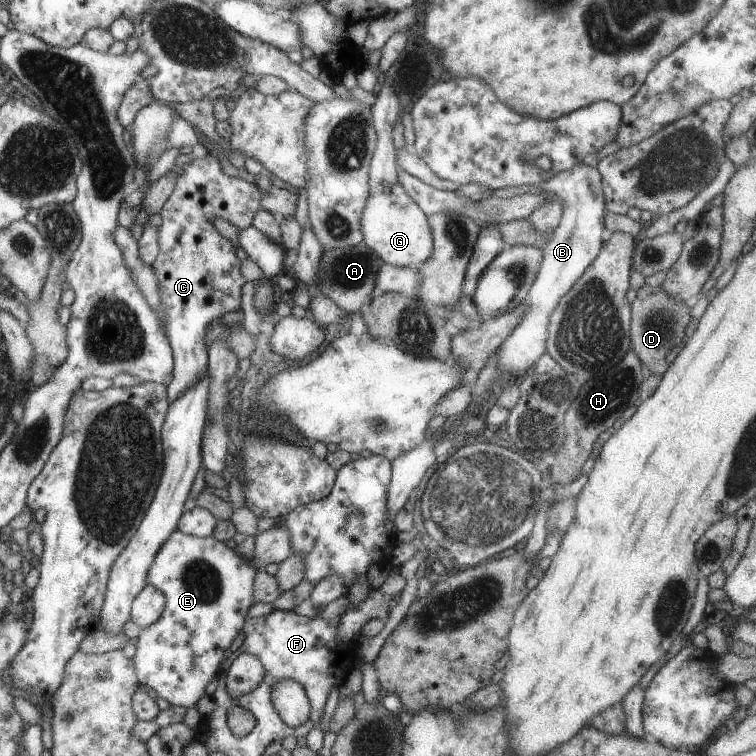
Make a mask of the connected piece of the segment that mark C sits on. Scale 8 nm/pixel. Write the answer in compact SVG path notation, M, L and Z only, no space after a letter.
M213 155L193 158L187 165L176 168L174 189L158 212L161 224L158 228L158 253L151 266L158 280L160 303L164 308L163 330L172 350L172 377L166 388L170 404L182 392L192 387L208 367L207 348L204 345L205 327L217 317L239 309L241 286L245 278L239 273L240 260L235 255L233 244L224 239L211 224L211 218L222 218L239 229L251 225L253 215L260 209L260 192L253 183L229 177L220 171L220 164Z

